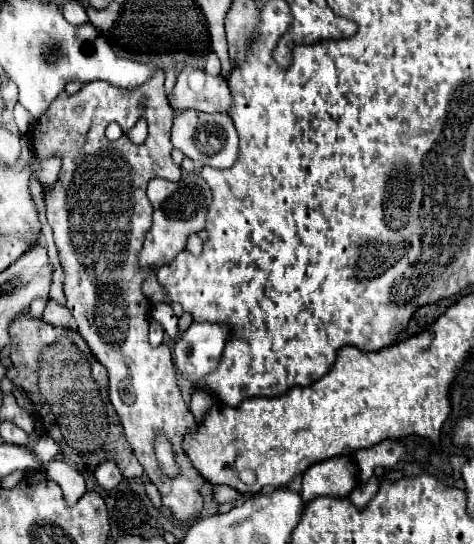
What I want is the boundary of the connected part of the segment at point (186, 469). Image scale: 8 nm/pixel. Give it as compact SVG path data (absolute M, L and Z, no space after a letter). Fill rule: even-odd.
M158 69L144 87L138 87L130 97L128 91L116 91L110 83L104 87L100 81L84 85L74 95L62 91L48 107L48 115L42 115L38 121L40 125L34 125L34 129L38 129L34 147L40 157L62 157L60 177L54 189L46 195L46 217L54 231L54 241L66 275L66 307L90 351L108 369L110 401L140 465L158 487L162 503L170 507L178 519L188 521L202 509L202 495L198 489L204 479L192 469L180 443L188 431L196 429L196 419L176 385L176 367L170 349L166 345L150 347L148 343L148 315L152 305L142 293L142 283L150 273L156 273L156 269L142 269L138 263L144 237L152 227L146 185L152 177L180 181L180 167L170 159L170 129L174 113L168 107L164 91L164 71ZM140 105L144 105L144 111L140 111ZM140 117L148 121L148 139L140 147L128 147L126 131L134 127ZM108 123L118 123L124 131L114 143L104 135ZM158 135L164 135L164 143L156 139ZM124 377L128 377L136 389L136 401L132 405L122 403L118 395L116 383ZM156 435L166 435L172 443L180 467L176 477L160 475L160 465L154 455Z

